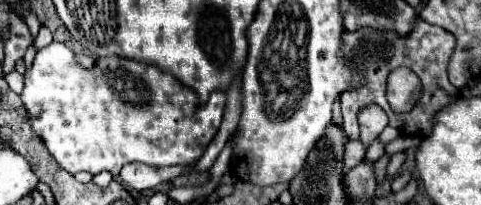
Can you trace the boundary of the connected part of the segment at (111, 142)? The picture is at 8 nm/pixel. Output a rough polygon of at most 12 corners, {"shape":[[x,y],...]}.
{"shape":[[37,52],[21,100],[71,174],[195,164],[225,92]]}

